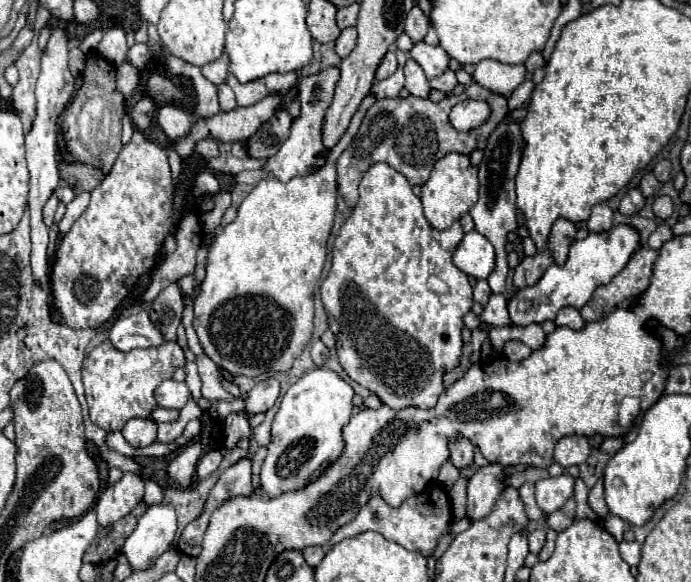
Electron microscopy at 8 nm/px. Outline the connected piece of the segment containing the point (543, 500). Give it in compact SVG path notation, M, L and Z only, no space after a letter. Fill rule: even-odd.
M570 475L548 477L536 483L536 503L544 513L558 511L574 493L574 479Z

